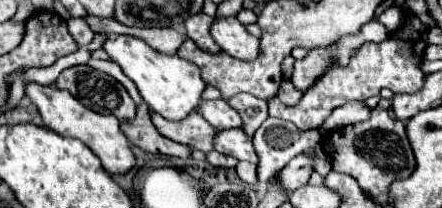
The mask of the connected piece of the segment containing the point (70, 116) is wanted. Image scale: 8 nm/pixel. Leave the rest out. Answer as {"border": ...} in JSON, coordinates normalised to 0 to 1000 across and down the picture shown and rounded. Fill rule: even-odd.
{"border":[[[63,394],[54,413],[54,462],[86,519],[104,615],[131,635],[136,654],[186,673],[195,702],[204,702],[208,731],[217,731],[235,817],[244,817],[249,837],[276,837],[303,798],[303,740],[294,731],[294,692],[285,654],[271,635],[271,587],[262,558],[235,558],[235,548],[199,529],[154,433],[136,433],[122,404],[95,413],[81,394]]]}

